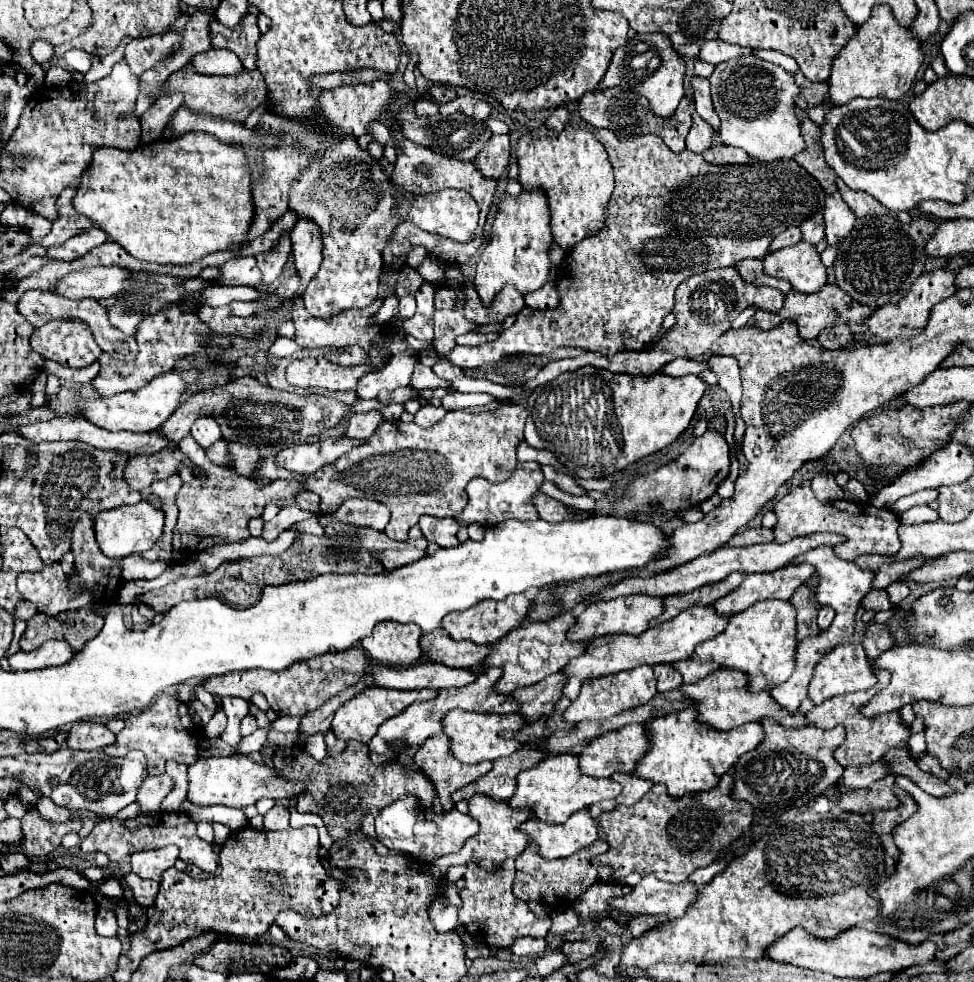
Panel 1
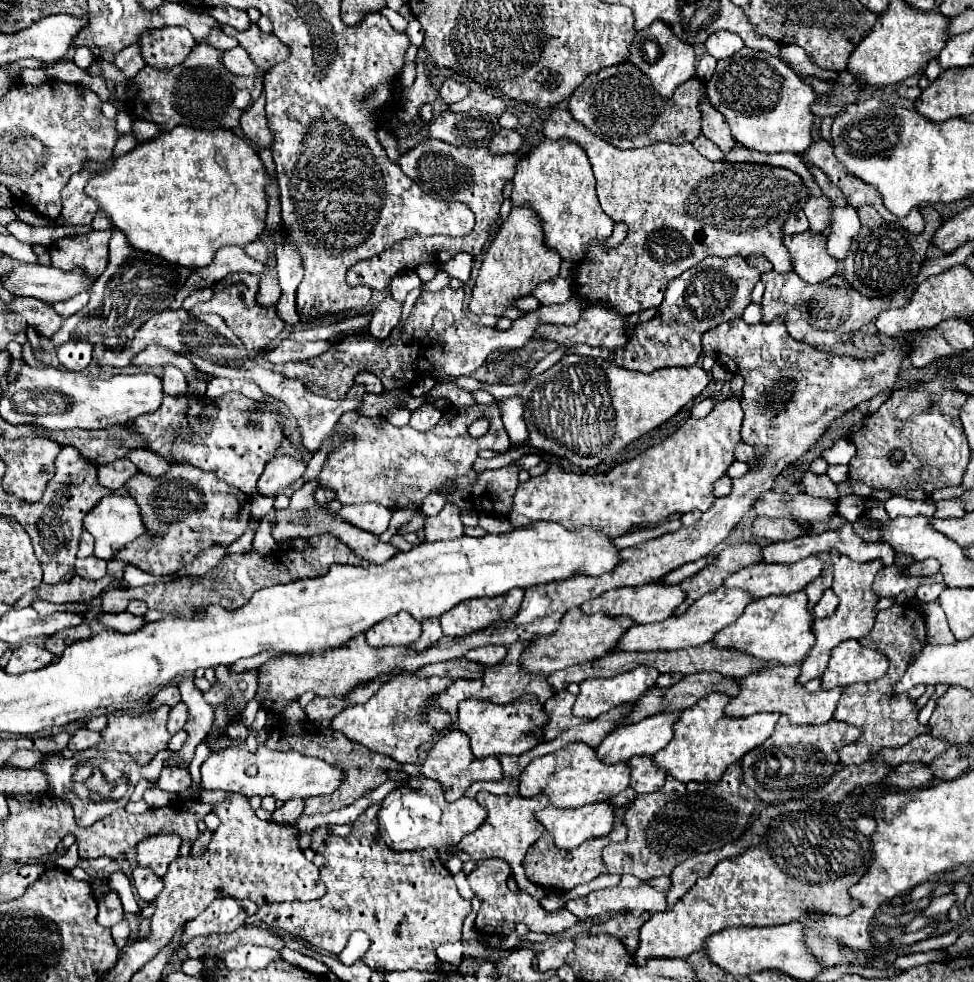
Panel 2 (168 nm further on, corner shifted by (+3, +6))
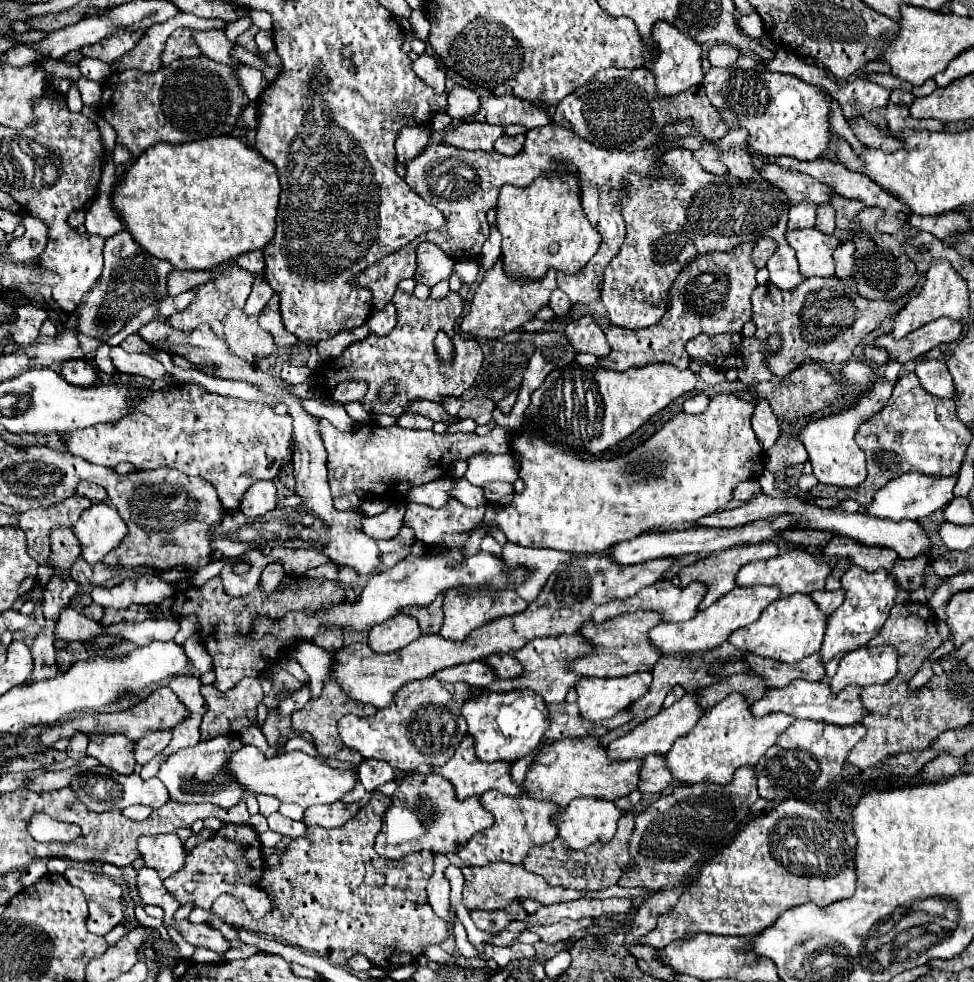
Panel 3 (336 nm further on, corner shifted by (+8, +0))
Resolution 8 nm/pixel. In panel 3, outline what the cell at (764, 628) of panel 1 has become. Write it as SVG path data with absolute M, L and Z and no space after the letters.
M796 593L792 597L780 597L778 601L768 605L758 621L734 631L728 641L738 649L756 653L760 657L770 657L782 663L796 663L820 649L826 631L826 621L828 617L818 609L810 595Z

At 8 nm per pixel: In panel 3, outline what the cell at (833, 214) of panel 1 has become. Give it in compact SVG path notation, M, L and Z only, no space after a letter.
M844 241L836 251L834 251L834 261L836 261L836 277L848 279L854 275L854 251L856 245L854 241Z

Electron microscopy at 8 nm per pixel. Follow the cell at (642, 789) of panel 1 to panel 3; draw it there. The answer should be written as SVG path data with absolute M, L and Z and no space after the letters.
M648 755L644 759L644 767L640 773L638 789L642 793L660 793L674 781L672 773L668 773L668 765L664 765L664 755Z

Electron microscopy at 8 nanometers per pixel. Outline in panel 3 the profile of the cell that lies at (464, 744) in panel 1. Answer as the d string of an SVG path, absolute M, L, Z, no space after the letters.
M526 689L476 695L464 703L462 715L468 723L468 733L476 741L476 757L488 763L514 763L516 759L526 757L532 749L538 747L544 731L550 725L548 707L544 699L538 693Z

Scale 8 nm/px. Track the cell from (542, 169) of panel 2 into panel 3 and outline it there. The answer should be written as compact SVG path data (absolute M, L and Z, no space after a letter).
M568 173L538 177L528 187L502 187L496 205L496 227L502 235L504 273L512 279L542 279L548 269L566 275L580 273L598 251L600 233L586 219L580 205L578 179Z

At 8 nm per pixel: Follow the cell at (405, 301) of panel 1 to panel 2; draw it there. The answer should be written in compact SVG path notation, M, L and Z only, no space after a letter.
M405 271L405 273L399 273L393 277L391 281L391 297L395 297L395 301L399 303L405 303L409 291L417 289L421 285L421 279L417 277L415 271Z

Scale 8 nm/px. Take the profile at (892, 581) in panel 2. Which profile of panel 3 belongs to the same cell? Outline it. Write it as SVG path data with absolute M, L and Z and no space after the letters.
M920 553L920 557L914 557L914 559L896 559L890 573L896 577L900 589L916 591L922 585L928 555L930 553Z

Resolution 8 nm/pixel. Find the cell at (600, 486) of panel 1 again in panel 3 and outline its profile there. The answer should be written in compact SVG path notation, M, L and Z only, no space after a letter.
M430 481L420 487L412 487L408 491L408 501L412 503L422 503L430 507L442 507L450 499L450 481Z

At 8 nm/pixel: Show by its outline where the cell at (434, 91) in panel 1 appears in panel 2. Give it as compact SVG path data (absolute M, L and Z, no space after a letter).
M447 79L447 81L441 85L439 95L441 95L441 99L443 99L447 105L451 105L451 103L457 103L457 101L465 99L465 97L469 95L469 87L463 85L463 83L457 83L457 81L453 81L453 79Z

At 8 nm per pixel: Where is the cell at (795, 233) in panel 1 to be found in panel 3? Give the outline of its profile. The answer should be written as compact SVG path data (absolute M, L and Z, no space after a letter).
M806 201L790 207L790 217L788 217L788 229L804 229L804 227L814 227L816 223L816 205Z

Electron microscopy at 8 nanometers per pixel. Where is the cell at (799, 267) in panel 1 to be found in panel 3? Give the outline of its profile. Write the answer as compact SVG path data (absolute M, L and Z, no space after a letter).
M816 227L788 231L786 239L796 251L800 273L804 277L830 277L834 275L832 253L840 241L834 235L824 235Z

